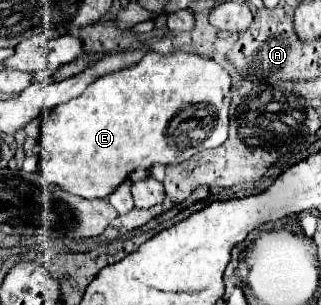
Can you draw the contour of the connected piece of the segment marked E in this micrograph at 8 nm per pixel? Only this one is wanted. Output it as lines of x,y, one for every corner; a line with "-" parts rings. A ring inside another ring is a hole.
155,51
129,69
109,73
93,81
83,95
53,107
40,124
39,173
51,185
85,199
109,197
137,167
149,169
155,163
175,165
191,159
195,153
219,147
227,139
227,111
231,101
231,77
215,63
197,53
177,51
159,55

